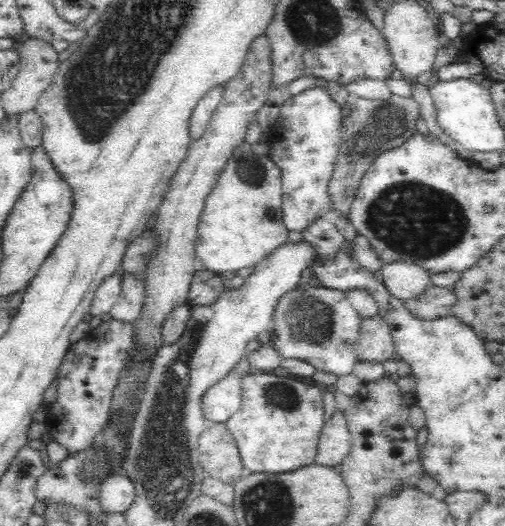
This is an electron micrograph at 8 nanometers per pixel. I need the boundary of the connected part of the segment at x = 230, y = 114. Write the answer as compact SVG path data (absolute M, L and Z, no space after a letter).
M260 34L251 43L245 62L235 75L225 84L223 100L209 120L206 132L197 140L192 140L186 159L179 165L170 181L168 191L152 216L148 227L151 238L151 253L147 255L147 267L143 271L145 297L139 316L132 322L130 360L127 373L139 366L149 366L159 348L165 344L162 327L167 316L188 301L194 273L206 267L197 259L195 242L198 238L198 223L206 197L214 190L229 159L237 147L245 141L249 123L255 120L255 114L268 101L273 83L273 59L271 58L271 41L266 34Z

